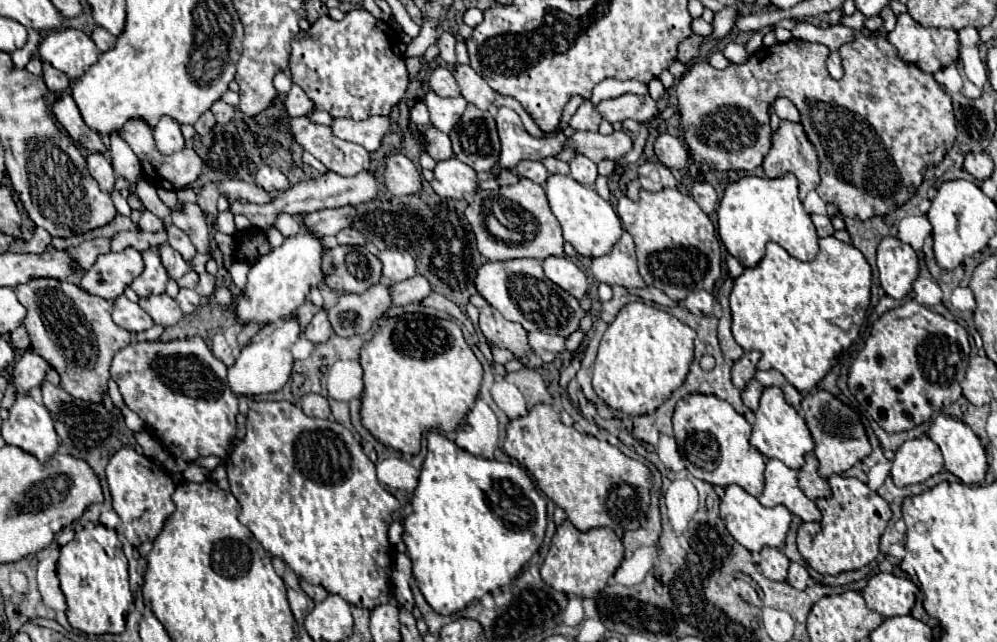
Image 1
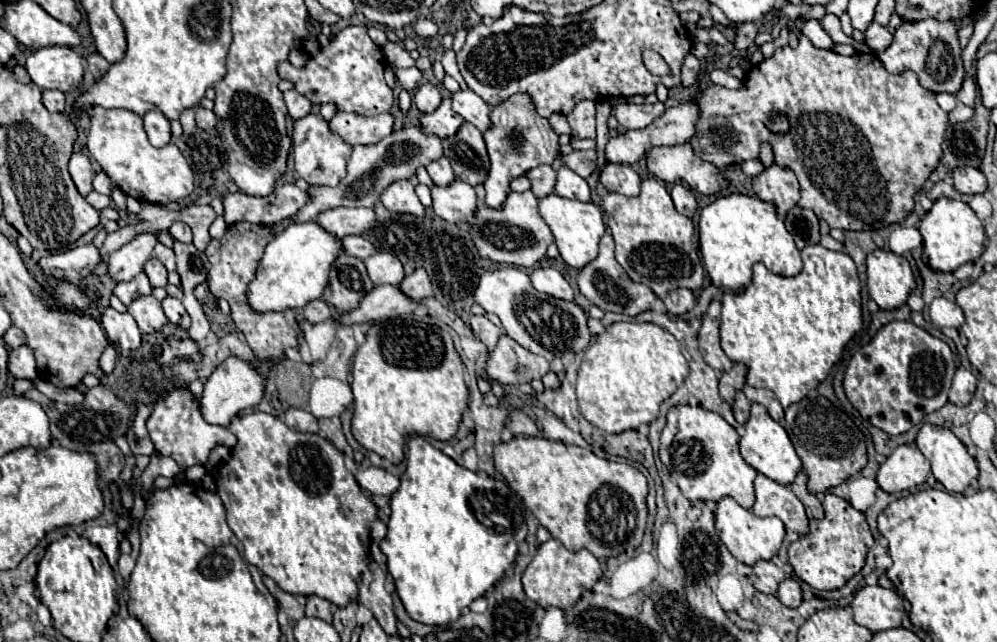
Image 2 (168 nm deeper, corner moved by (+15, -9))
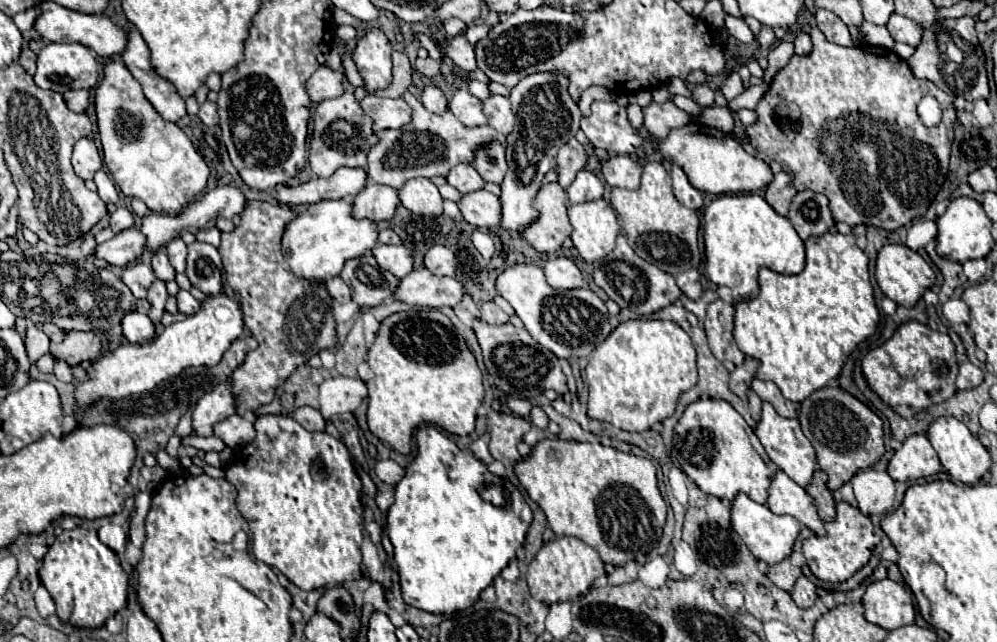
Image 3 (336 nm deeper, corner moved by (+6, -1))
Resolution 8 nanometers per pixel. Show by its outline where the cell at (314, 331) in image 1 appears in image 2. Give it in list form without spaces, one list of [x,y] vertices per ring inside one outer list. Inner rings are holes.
[[[316,299],[316,301],[308,303],[308,305],[302,309],[302,317],[304,317],[306,323],[310,323],[310,325],[318,325],[318,323],[328,321],[328,319],[332,317],[332,313],[330,313],[330,307],[328,307],[324,301]]]

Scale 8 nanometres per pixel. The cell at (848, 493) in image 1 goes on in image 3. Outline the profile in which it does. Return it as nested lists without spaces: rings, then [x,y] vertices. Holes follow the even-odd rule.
[[[837,503],[837,517],[825,523],[825,529],[827,529],[827,537],[803,541],[803,553],[807,557],[807,565],[813,571],[813,575],[829,583],[847,581],[853,573],[865,567],[875,545],[881,541],[879,535],[875,535],[875,527],[871,525],[871,519],[867,515],[861,515],[857,507],[851,507],[847,503]]]

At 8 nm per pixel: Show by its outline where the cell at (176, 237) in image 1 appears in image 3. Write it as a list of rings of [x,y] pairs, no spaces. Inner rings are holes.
[[[181,237],[173,239],[167,243],[167,257],[171,261],[171,265],[175,267],[177,273],[183,273],[185,271],[185,257],[187,257],[187,245],[183,243]]]

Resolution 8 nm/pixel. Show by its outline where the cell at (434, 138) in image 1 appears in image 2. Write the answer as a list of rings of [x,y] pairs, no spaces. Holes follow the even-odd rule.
[[[440,157],[440,159],[432,161],[426,169],[428,169],[428,175],[432,177],[432,181],[434,181],[436,185],[448,185],[448,183],[454,179],[452,167],[450,167],[450,163],[448,163],[446,157]]]

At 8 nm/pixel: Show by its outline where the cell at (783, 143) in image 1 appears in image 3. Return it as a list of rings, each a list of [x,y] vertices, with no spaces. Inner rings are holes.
[[[785,171],[777,173],[773,183],[767,187],[767,193],[765,193],[765,201],[779,213],[779,215],[787,215],[789,211],[789,205],[791,205],[791,199],[795,197],[795,187],[791,185],[791,179],[789,175],[785,175]]]

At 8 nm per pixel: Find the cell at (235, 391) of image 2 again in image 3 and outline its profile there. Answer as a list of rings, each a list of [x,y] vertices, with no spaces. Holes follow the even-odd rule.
[[[223,383],[221,387],[215,387],[209,395],[203,395],[195,409],[193,409],[193,435],[197,437],[211,437],[213,425],[233,415],[233,393],[229,391],[229,385]]]

